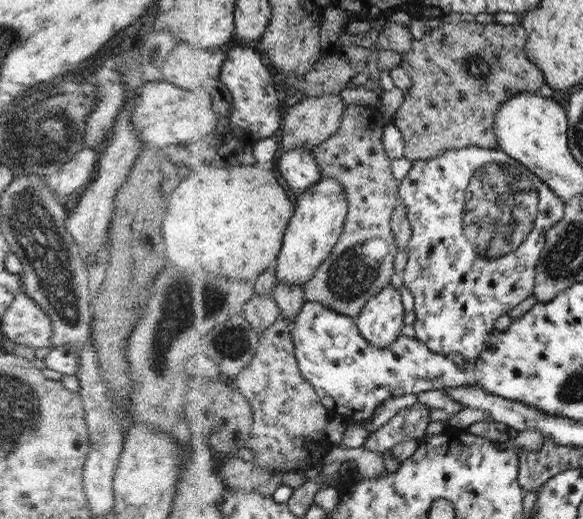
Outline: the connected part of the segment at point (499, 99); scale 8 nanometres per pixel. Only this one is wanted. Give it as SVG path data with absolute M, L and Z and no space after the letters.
M449 23L449 25L441 25L438 28L429 30L424 38L416 39L413 44L413 49L405 54L403 58L403 67L407 69L409 75L413 78L415 85L413 89L406 95L405 103L398 109L395 117L395 123L402 129L406 139L406 158L411 162L417 160L430 160L434 157L439 157L445 150L456 150L464 147L482 147L492 148L493 150L500 149L500 143L496 136L495 116L501 104L513 98L515 94L529 94L529 92L537 92L544 85L544 77L541 70L526 56L524 45L526 44L528 34L523 30L521 25L479 25L479 23Z

